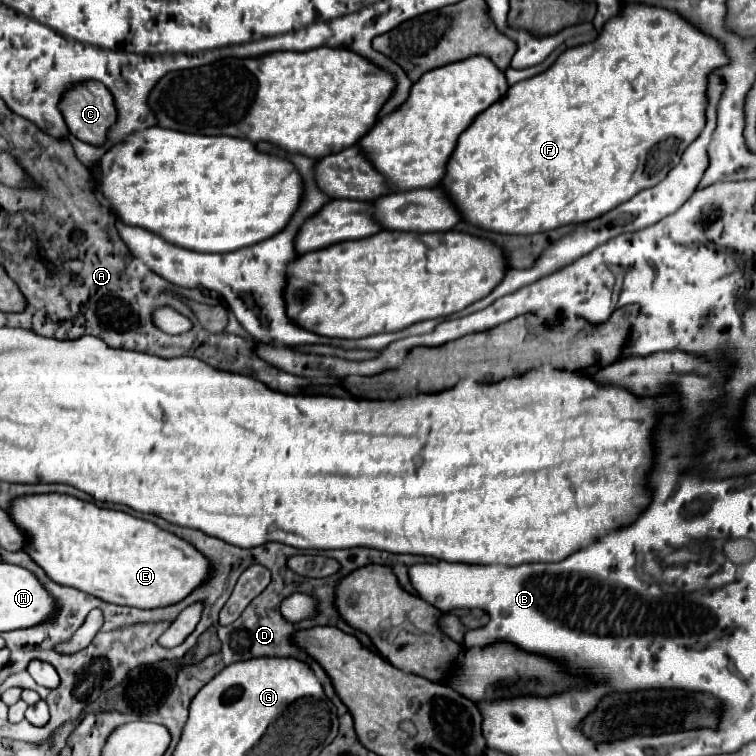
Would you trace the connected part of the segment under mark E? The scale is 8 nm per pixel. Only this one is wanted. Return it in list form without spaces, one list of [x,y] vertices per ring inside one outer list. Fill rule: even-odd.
[[[35,494],[13,500],[9,514],[17,518],[17,526],[25,526],[29,534],[29,546],[25,552],[53,578],[57,584],[79,588],[95,598],[111,604],[133,608],[163,608],[181,602],[195,588],[205,584],[211,574],[211,562],[195,550],[195,546],[167,530],[161,530],[149,520],[135,518],[131,514],[99,508],[91,502],[83,502],[65,494]]]

